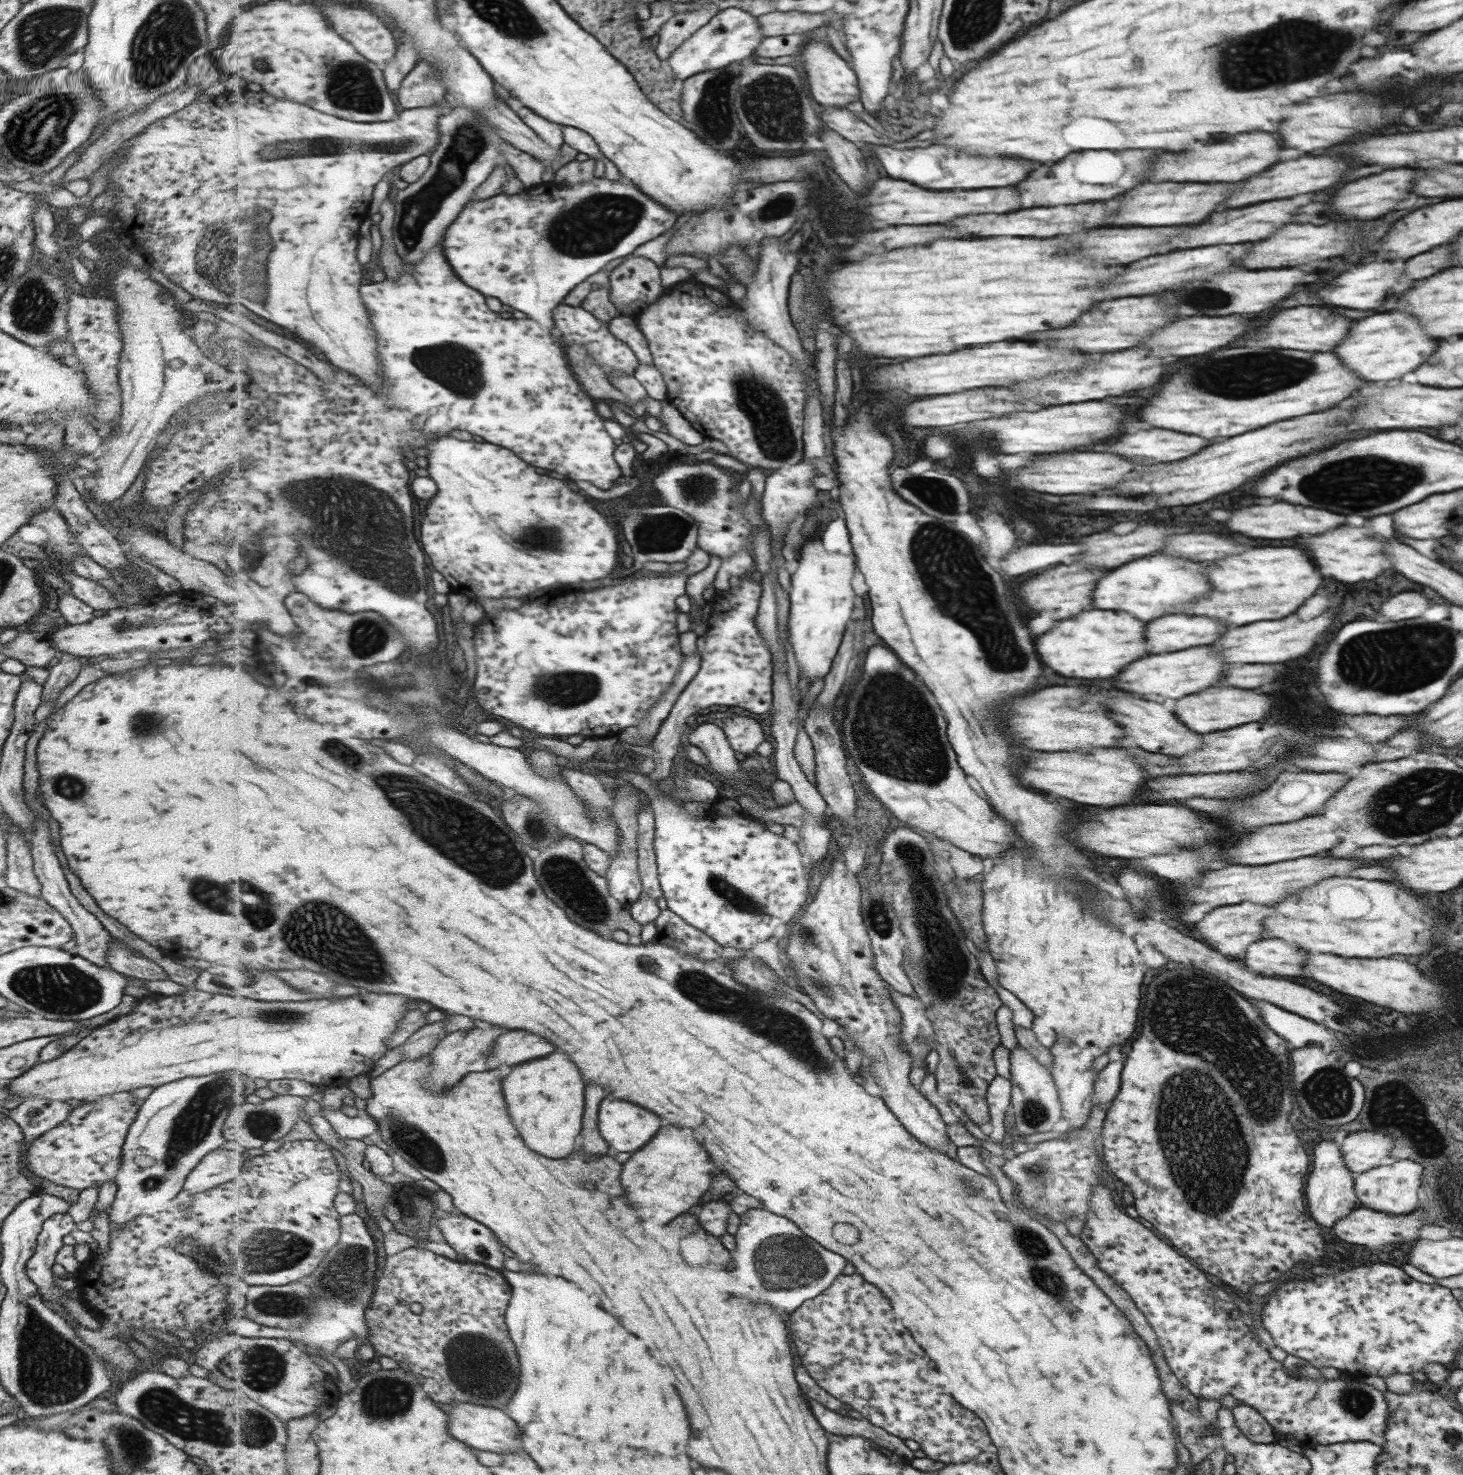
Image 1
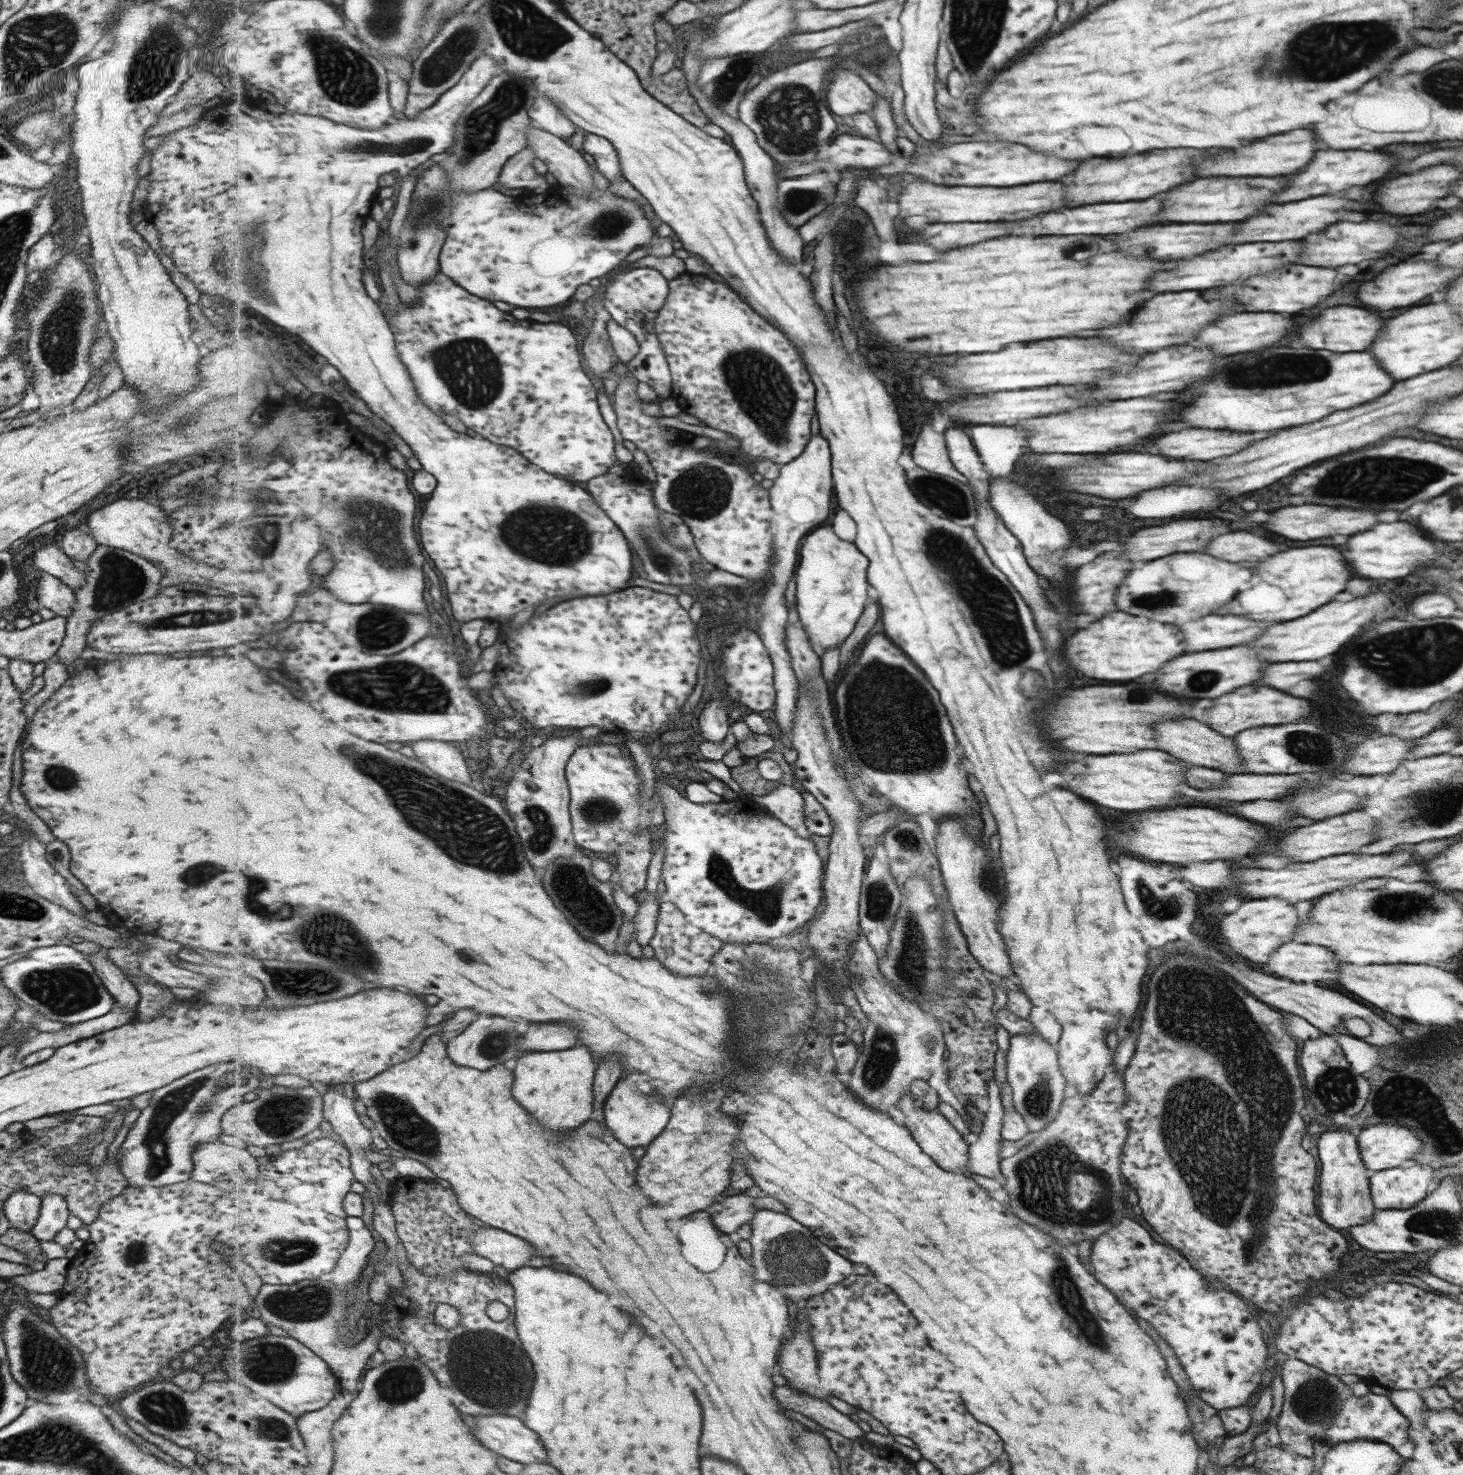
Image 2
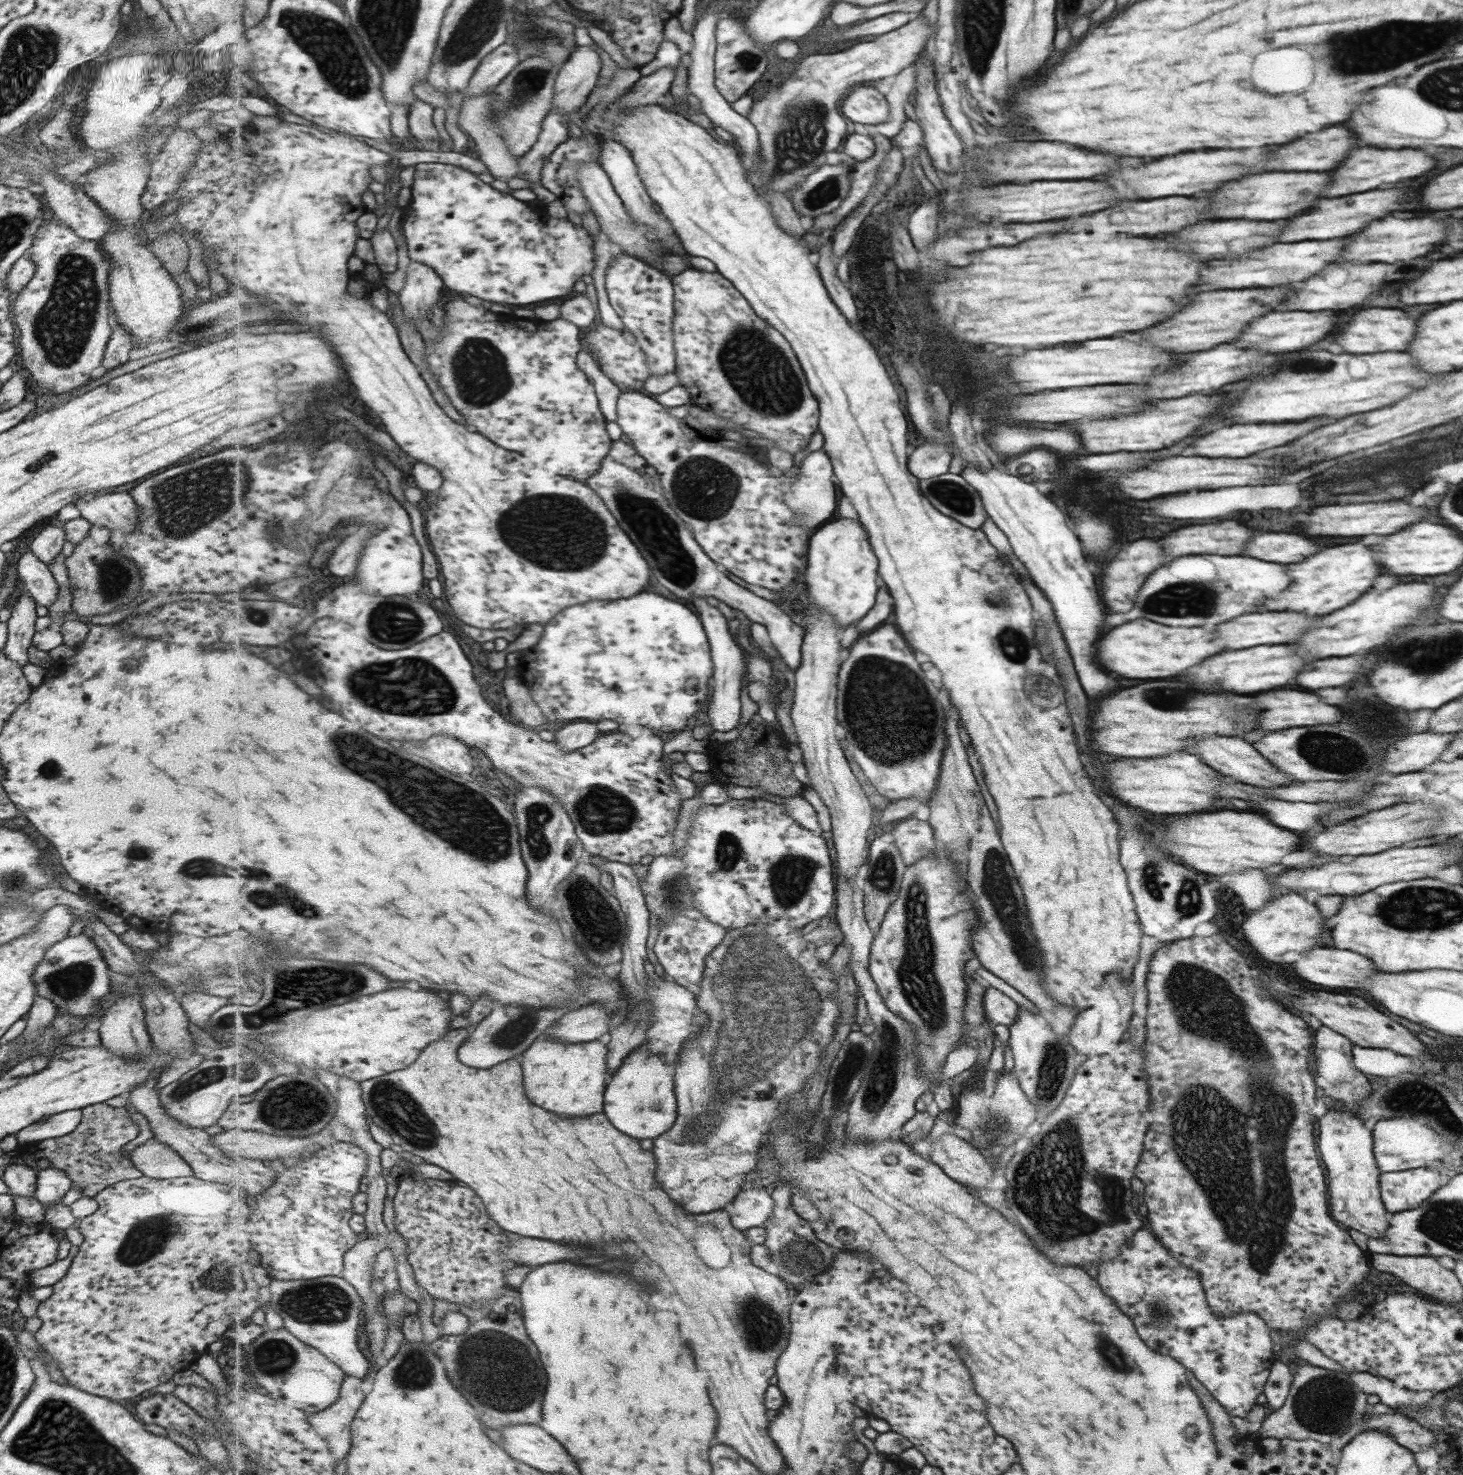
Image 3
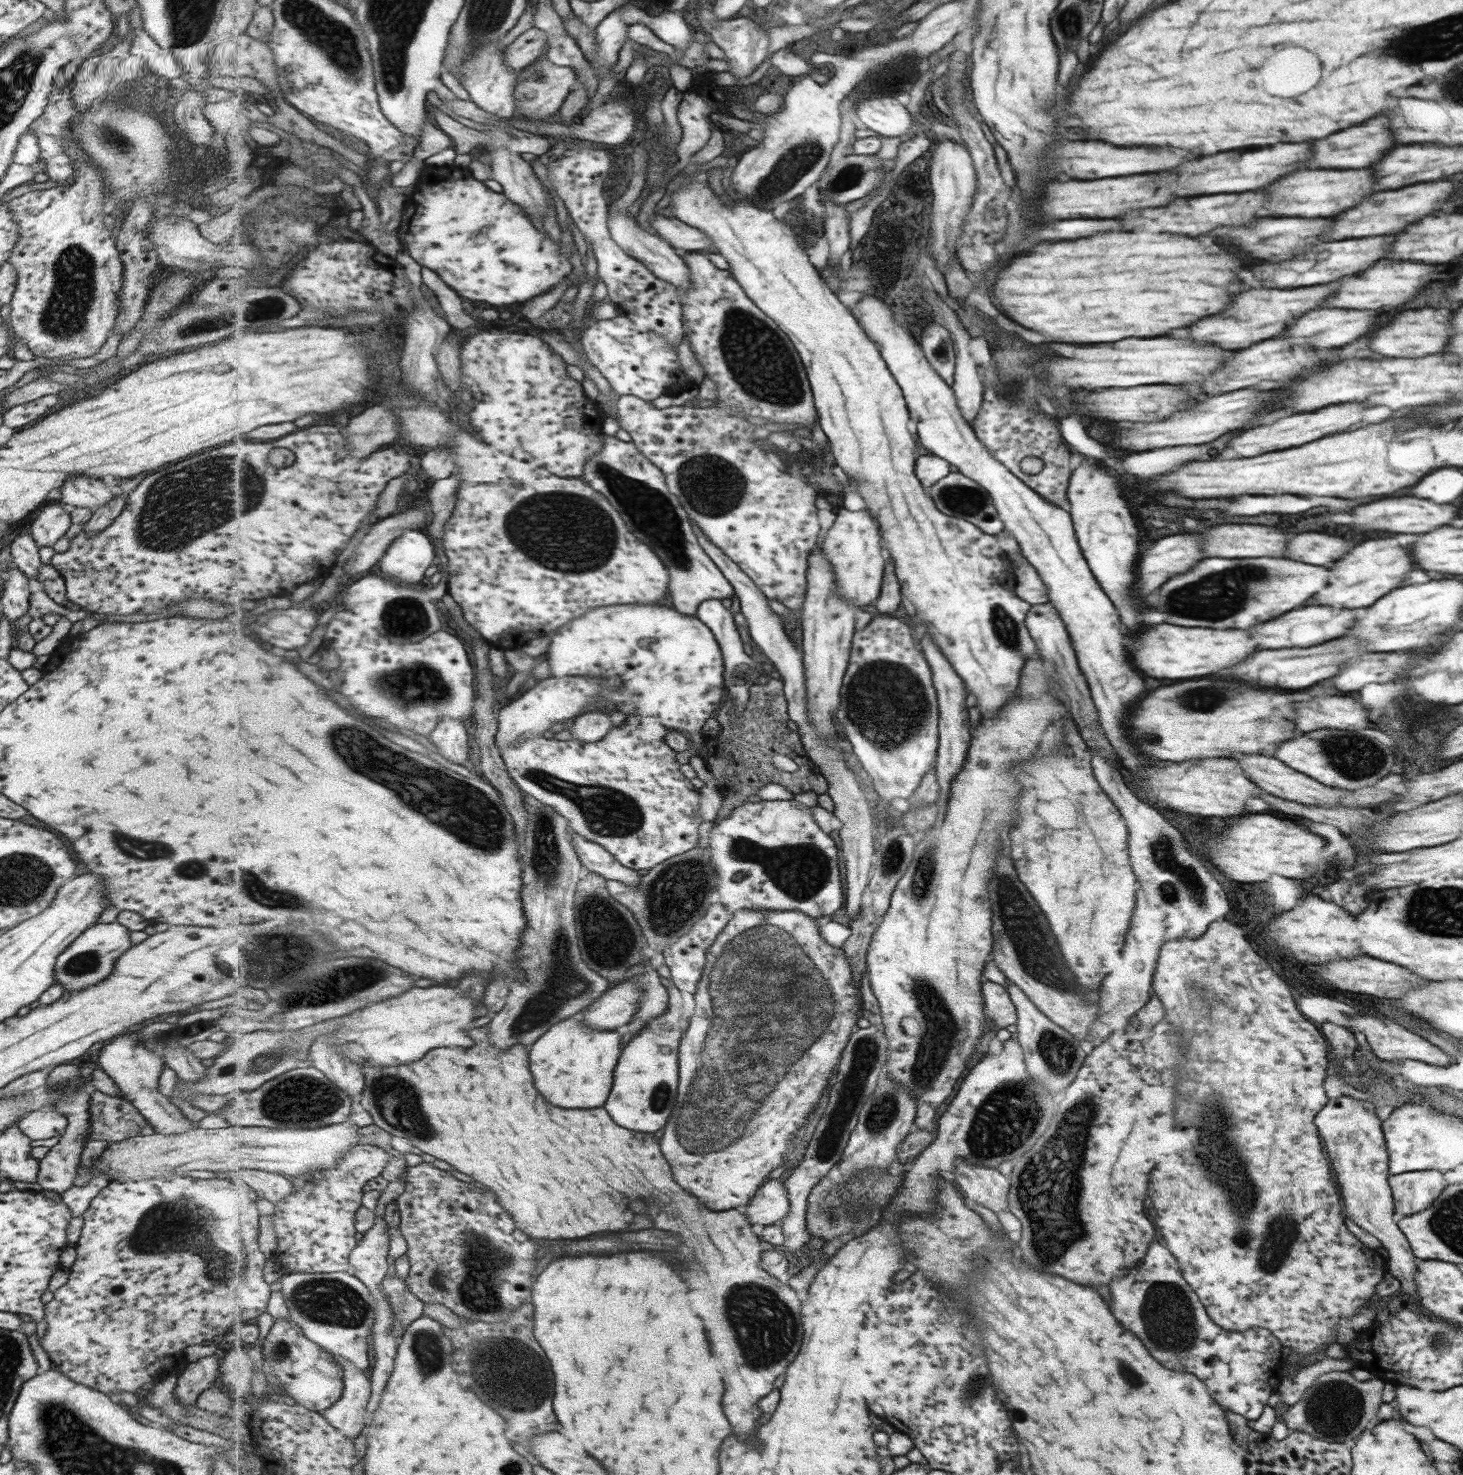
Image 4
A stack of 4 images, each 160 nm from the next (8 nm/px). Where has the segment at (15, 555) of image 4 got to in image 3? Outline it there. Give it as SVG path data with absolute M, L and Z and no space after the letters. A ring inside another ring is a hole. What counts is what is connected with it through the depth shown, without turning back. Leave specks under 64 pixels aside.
M31 551L24 552L16 563L18 578L37 605L49 606L56 599L58 584L55 583L46 564L37 560Z

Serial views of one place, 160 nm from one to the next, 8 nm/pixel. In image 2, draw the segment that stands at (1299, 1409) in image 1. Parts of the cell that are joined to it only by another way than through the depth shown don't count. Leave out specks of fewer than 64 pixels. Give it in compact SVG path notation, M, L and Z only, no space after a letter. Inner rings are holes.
M1369 1391L1361 1397L1351 1395L1339 1409L1322 1438L1331 1443L1349 1442L1350 1440L1367 1439L1382 1441L1391 1446L1401 1446L1409 1440L1410 1425L1407 1418L1392 1404L1388 1396L1373 1394Z

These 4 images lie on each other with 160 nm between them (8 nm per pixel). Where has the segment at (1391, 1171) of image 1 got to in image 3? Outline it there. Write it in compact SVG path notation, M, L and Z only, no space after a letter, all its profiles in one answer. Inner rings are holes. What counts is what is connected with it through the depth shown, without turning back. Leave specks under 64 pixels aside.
M1427 1167L1384 1172L1380 1178L1380 1197L1389 1213L1420 1207L1439 1188L1439 1174Z

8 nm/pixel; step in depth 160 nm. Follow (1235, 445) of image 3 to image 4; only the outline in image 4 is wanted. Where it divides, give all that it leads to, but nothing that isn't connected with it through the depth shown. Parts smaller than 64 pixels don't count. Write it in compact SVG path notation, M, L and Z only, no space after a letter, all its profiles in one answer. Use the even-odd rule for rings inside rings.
M1337 404L1337 406L1325 406L1315 412L1307 412L1307 414L1287 416L1287 418L1281 418L1281 420L1269 424L1269 426L1257 426L1257 428L1241 432L1241 436L1235 436L1227 448L1235 450L1243 458L1251 458L1251 456L1259 456L1265 452L1273 452L1273 450L1301 446L1303 442L1311 442L1311 440L1323 438L1327 434L1347 430L1351 424L1357 424L1361 420L1363 410L1365 410L1365 404Z

